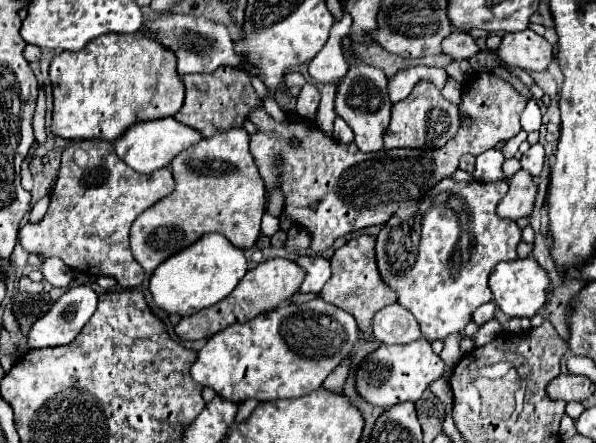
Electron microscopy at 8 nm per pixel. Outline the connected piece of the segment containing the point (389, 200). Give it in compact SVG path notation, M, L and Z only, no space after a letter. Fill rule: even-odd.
M475 73L465 81L463 91L465 95L459 103L461 127L457 135L439 149L383 149L377 153L361 153L355 143L343 145L333 141L315 125L303 121L277 123L259 109L251 111L251 121L259 127L259 133L251 135L251 153L259 163L259 173L267 189L277 181L283 183L283 213L311 233L311 249L321 253L333 245L335 239L371 225L383 225L397 209L423 199L431 187L459 169L459 159L465 153L481 155L521 131L519 117L527 105L527 97L517 93L507 81L493 73ZM465 117L471 119L471 125L463 123ZM291 137L301 141L299 149L289 145ZM277 155L283 157L281 167L275 163Z

